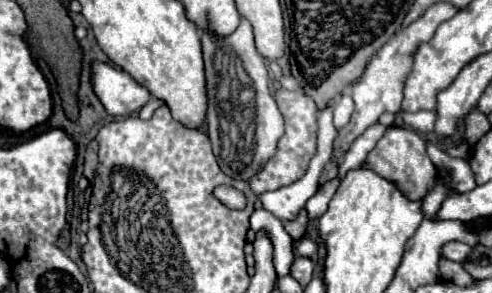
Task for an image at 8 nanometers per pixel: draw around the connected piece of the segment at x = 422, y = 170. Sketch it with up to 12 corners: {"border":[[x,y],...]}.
{"border":[[389,127],[363,163],[409,201],[437,181],[425,139]]}

